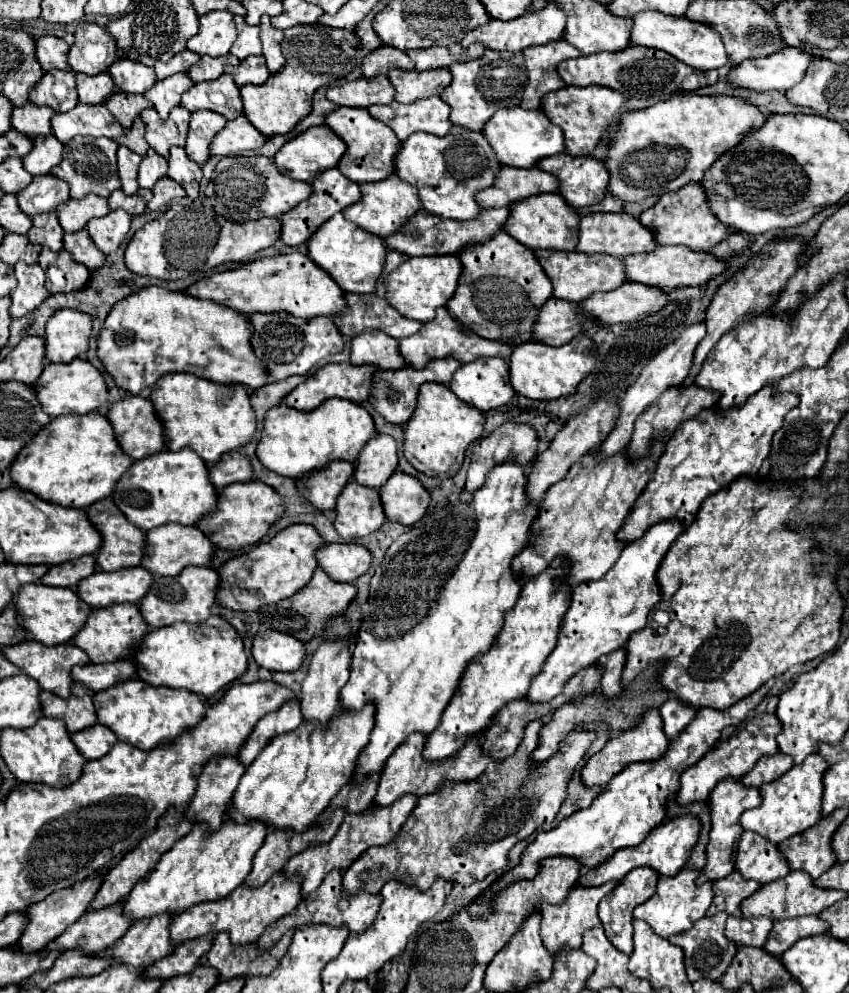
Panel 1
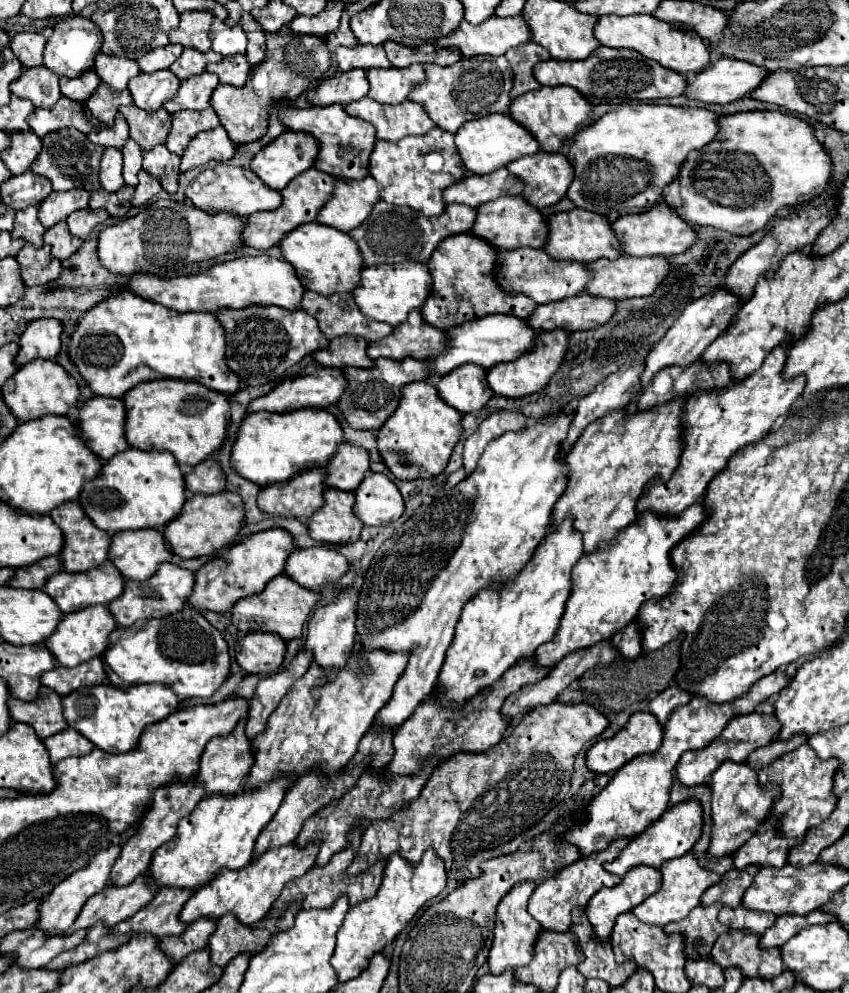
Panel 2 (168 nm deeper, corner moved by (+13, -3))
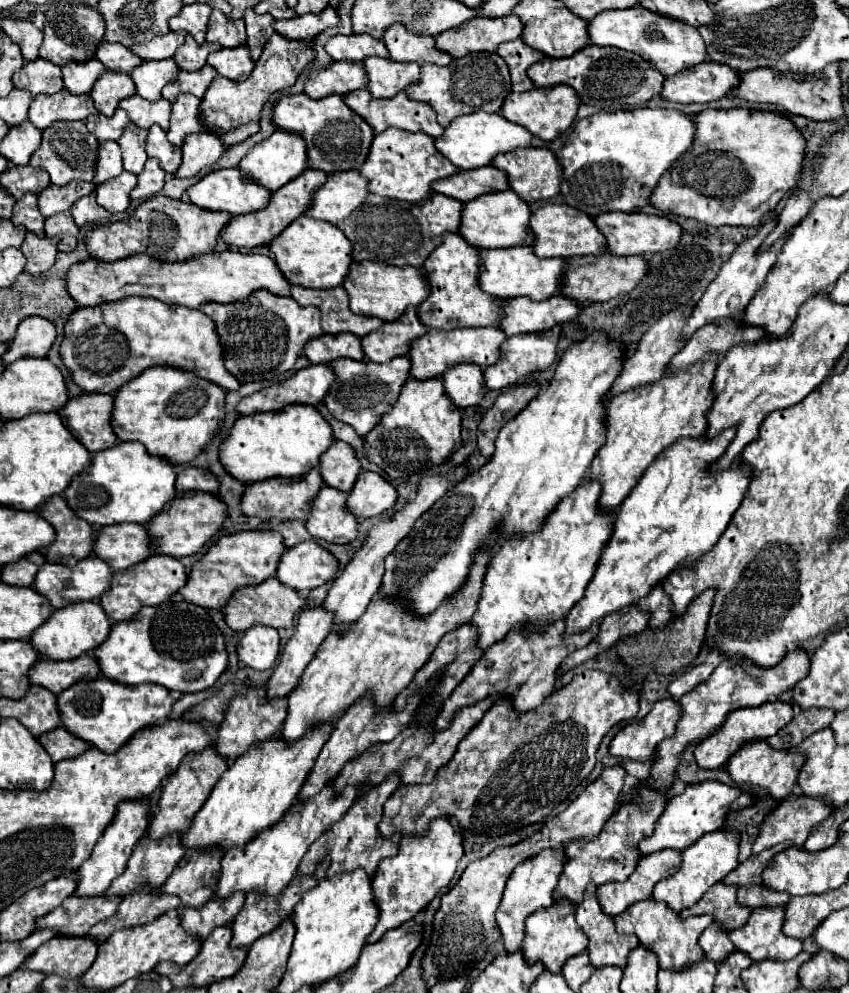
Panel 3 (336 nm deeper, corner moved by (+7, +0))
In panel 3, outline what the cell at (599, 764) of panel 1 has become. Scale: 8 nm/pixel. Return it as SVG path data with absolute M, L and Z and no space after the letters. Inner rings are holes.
M669 699L657 701L641 721L629 723L613 737L609 753L617 759L651 759L657 743L673 735L679 717L681 711L677 703L671 703Z

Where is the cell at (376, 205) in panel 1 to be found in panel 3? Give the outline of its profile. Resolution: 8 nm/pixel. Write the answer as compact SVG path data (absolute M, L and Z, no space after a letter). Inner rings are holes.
M359 171L331 173L327 183L317 191L307 215L337 225L361 207L369 195L369 181Z

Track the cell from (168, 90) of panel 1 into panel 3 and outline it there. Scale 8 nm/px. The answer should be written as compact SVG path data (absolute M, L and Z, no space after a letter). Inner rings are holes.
M173 59L143 61L131 73L131 77L135 81L135 87L137 87L137 95L147 99L147 101L161 99L163 87L173 83L177 75L179 75L179 67L175 65Z

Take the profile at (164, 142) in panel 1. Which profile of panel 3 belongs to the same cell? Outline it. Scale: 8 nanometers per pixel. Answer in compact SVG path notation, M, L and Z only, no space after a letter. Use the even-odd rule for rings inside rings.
M133 95L129 99L123 99L119 103L121 109L129 113L131 123L135 123L141 129L149 129L151 125L159 125L163 131L169 131L169 115L171 115L171 103L165 99L159 99L155 103L147 103L145 99L139 99L139 95Z

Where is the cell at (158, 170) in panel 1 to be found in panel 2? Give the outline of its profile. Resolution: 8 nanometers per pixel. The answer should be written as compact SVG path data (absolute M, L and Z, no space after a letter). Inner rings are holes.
M129 138L123 146L123 178L125 184L129 186L137 186L137 172L141 170L141 148L137 146L137 142L133 142L133 138Z

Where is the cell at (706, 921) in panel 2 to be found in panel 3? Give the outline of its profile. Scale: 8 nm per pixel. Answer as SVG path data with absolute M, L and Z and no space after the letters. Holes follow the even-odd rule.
M717 883L693 907L683 909L679 913L679 917L687 919L693 915L711 915L719 927L723 927L725 931L731 931L735 927L741 927L751 915L751 911L747 911L747 907L739 907L735 895L737 895L735 885Z

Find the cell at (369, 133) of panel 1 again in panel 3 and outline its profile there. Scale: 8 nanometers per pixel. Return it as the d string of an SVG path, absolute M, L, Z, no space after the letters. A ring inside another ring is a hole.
M305 93L281 97L273 109L273 123L283 129L297 133L307 143L309 153L309 169L321 169L327 173L359 169L371 149L371 141L375 137L371 125L355 115L341 97L329 95L325 99L309 99Z

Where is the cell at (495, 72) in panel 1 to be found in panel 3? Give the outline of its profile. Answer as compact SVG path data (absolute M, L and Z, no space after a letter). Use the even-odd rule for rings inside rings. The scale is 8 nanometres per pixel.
M475 53L461 59L453 59L451 65L441 67L433 63L421 65L423 79L407 87L407 95L415 101L429 103L439 119L441 127L449 127L449 123L463 113L487 111L499 113L503 107L505 97L511 93L511 73L505 59L497 53Z

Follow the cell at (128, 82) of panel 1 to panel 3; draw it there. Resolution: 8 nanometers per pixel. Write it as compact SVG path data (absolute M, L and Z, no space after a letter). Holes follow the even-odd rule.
M99 43L97 51L95 51L95 57L109 69L109 71L119 71L119 73L131 73L135 67L139 67L139 57L123 47L123 45L117 45L117 43Z

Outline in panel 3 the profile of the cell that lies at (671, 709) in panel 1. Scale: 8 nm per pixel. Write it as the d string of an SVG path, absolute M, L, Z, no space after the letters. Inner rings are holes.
M701 665L695 667L695 669L691 669L691 671L687 671L687 673L683 673L683 675L679 675L677 679L673 679L669 683L667 691L669 691L669 695L671 695L673 701L679 701L685 693L693 691L699 683L701 683Z

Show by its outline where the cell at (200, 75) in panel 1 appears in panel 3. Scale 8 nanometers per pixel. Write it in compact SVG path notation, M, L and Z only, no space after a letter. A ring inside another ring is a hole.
M187 37L187 43L173 55L173 59L183 71L197 71L197 69L201 69L205 65L207 55L211 51L217 51L217 49L219 49L217 43L199 45L199 43L195 43L195 39Z

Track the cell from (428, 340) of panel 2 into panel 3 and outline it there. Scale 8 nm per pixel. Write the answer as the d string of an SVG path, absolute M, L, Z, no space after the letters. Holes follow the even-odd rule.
M407 307L407 311L391 323L385 323L379 331L365 335L361 339L365 357L373 363L387 363L393 357L407 355L411 349L411 341L419 339L427 333L427 327L419 321L417 309Z

